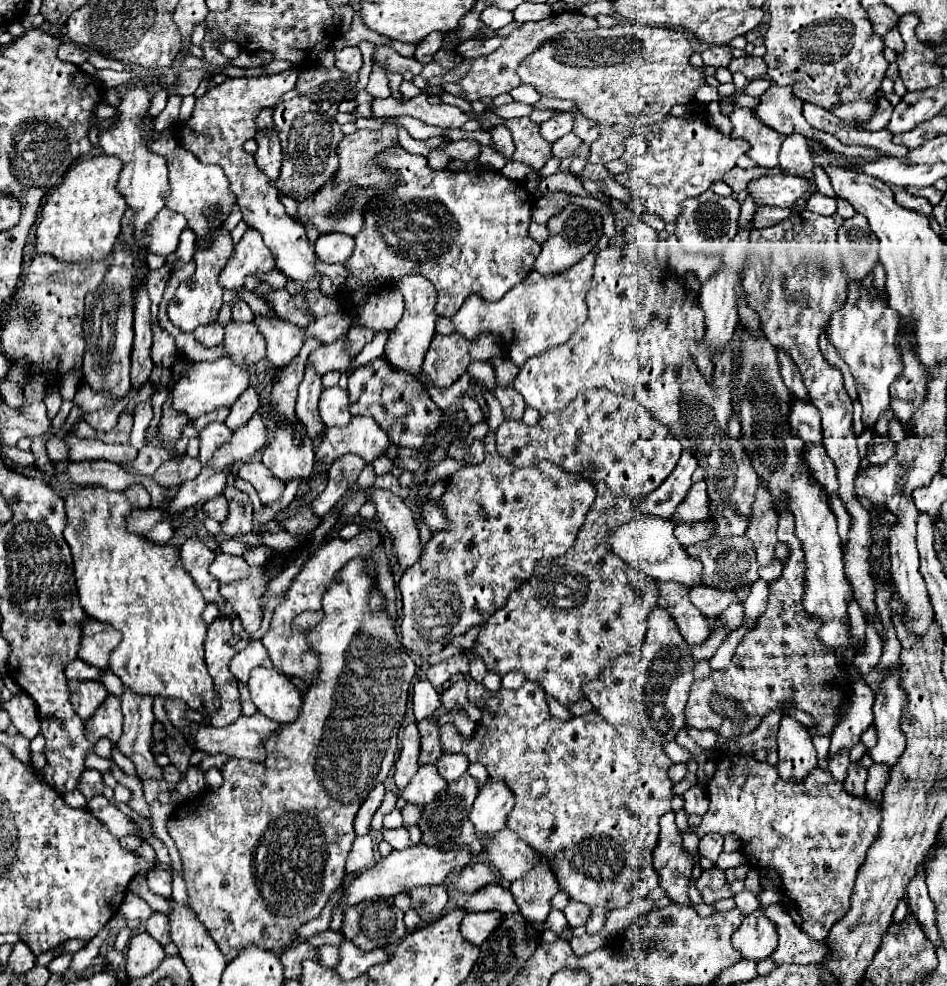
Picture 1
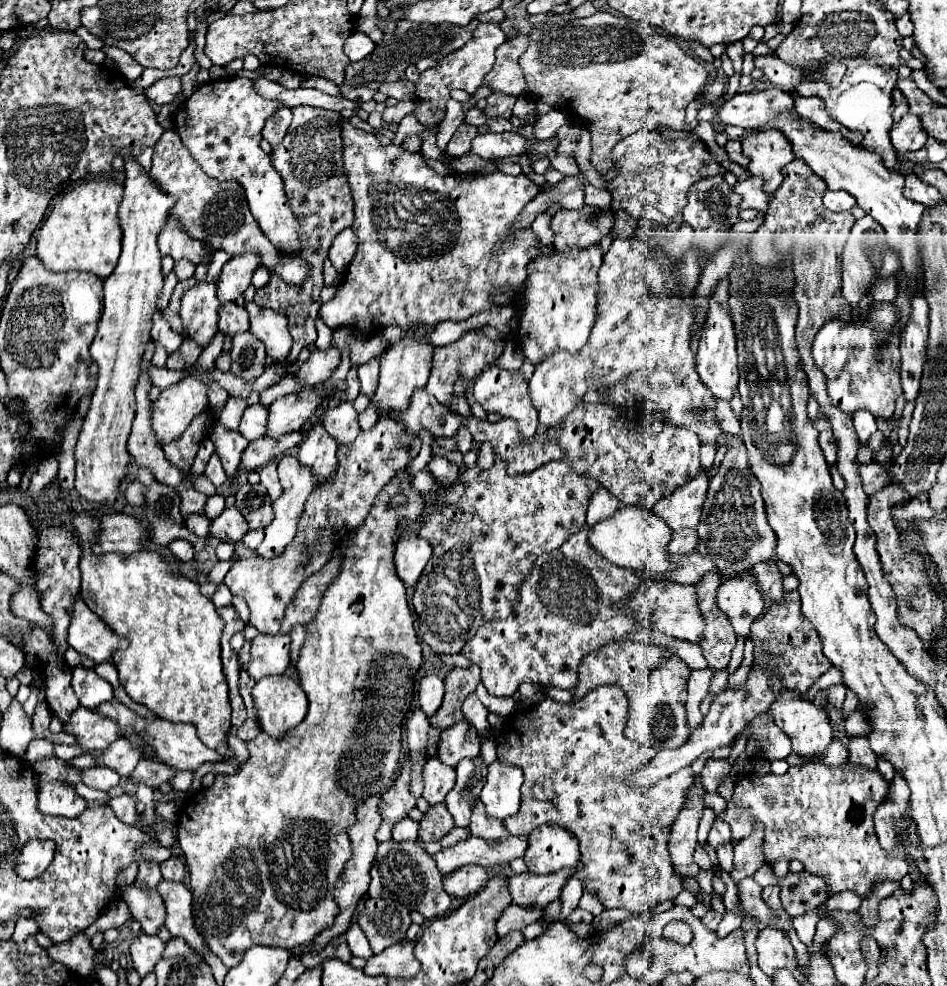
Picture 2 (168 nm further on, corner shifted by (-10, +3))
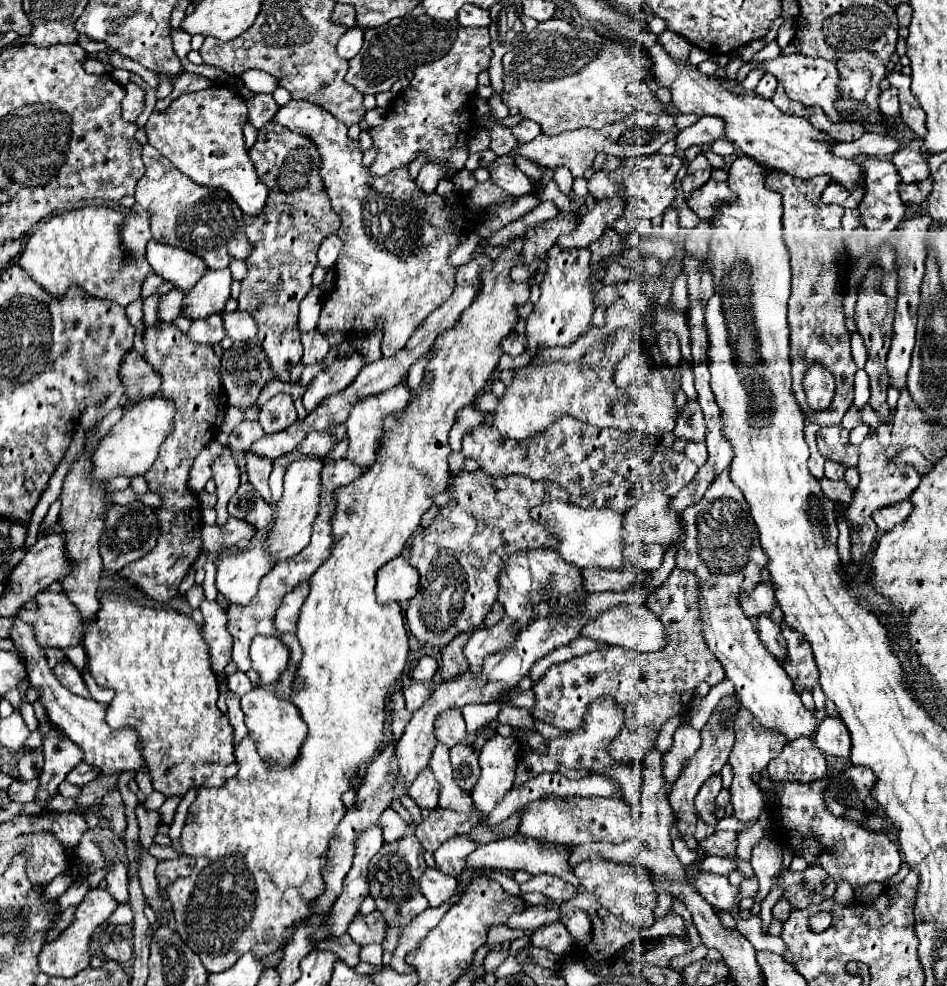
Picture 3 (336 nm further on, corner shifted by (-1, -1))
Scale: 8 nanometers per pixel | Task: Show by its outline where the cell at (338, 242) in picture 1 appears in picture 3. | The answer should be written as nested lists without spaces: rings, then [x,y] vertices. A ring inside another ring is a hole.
[[[331,235],[331,237],[323,239],[323,243],[319,247],[319,253],[317,253],[319,265],[325,267],[325,269],[331,269],[335,265],[337,257],[339,257],[341,247],[343,247],[343,243],[341,243],[341,239],[337,235]]]

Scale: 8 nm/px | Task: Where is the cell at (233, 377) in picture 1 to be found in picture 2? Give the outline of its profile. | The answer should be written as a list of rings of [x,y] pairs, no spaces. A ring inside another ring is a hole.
[[[184,377],[182,381],[164,389],[158,401],[152,403],[152,427],[154,427],[158,441],[168,443],[172,439],[178,439],[178,435],[184,433],[190,421],[198,417],[200,413],[204,413],[206,409],[208,409],[208,387],[196,377]]]

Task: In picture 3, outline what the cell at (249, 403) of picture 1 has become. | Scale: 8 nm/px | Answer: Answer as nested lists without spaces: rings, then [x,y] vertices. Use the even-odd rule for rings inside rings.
[[[243,421],[237,425],[237,429],[231,433],[229,437],[229,447],[233,451],[247,451],[257,439],[261,439],[265,433],[263,433],[263,427],[259,423],[249,423],[249,421]]]

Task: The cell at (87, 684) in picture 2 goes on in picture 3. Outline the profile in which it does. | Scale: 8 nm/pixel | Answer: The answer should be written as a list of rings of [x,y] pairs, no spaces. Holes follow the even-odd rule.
[[[61,661],[59,665],[53,667],[53,673],[59,679],[59,683],[63,687],[67,687],[71,693],[75,693],[79,697],[87,697],[87,687],[83,685],[83,677],[81,677],[79,669],[73,663]]]

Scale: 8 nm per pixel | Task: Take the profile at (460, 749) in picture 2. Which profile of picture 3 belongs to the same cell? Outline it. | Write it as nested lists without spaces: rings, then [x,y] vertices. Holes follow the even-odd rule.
[[[447,709],[447,711],[439,713],[439,717],[435,721],[435,737],[449,747],[465,741],[463,713],[459,709]]]

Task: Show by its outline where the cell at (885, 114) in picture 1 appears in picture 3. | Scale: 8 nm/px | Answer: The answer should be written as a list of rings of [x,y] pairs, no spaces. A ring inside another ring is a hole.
[[[889,87],[879,95],[879,109],[885,117],[897,117],[899,115],[899,97],[895,87]]]

